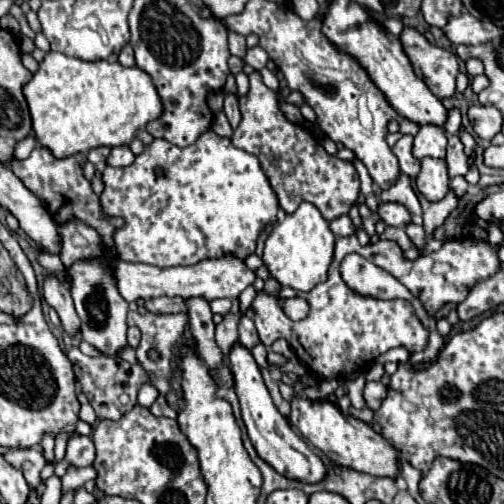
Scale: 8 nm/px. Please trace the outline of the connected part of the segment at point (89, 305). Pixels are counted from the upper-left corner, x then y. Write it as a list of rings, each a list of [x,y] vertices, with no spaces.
[[[107,258],[97,260],[79,260],[69,268],[69,274],[73,278],[71,296],[77,308],[77,314],[81,318],[81,334],[83,340],[87,340],[91,346],[95,346],[103,356],[117,358],[119,350],[127,346],[127,302],[121,298],[115,286],[115,278],[111,268],[107,266]]]

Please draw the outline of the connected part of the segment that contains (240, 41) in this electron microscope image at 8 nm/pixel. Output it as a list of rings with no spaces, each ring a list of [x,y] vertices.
[[[229,32],[229,52],[233,56],[239,56],[243,58],[247,48],[245,48],[245,38],[241,34],[235,34],[235,32]]]

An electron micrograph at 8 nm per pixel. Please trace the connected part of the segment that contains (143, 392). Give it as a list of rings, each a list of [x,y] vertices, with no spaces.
[[[146,383],[144,384],[137,396],[137,404],[149,408],[151,404],[157,399],[158,392],[156,388],[154,388],[152,385]]]

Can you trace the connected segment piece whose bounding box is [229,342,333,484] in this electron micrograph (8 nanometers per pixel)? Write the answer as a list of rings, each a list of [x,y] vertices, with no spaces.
[[[235,342],[235,348],[231,348],[231,352],[229,352],[229,368],[233,374],[235,392],[237,392],[237,398],[241,404],[243,422],[245,422],[247,434],[249,434],[259,458],[265,460],[275,472],[279,472],[281,476],[285,476],[289,480],[299,480],[299,482],[307,482],[307,484],[317,484],[317,482],[325,480],[333,472],[333,466],[327,464],[319,456],[319,452],[313,446],[309,446],[289,426],[289,420],[275,408],[253,354],[241,342]]]

